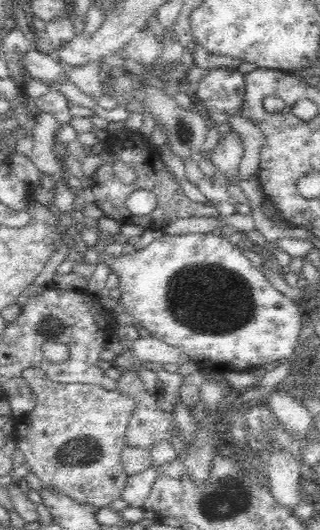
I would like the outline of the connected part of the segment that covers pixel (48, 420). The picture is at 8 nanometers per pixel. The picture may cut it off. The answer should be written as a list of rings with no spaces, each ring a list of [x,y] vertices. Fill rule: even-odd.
[[[26,368],[21,376],[36,394],[37,400],[32,411],[24,417],[26,428],[16,443],[30,472],[40,478],[43,488],[52,489],[80,504],[90,504],[97,509],[121,499],[129,476],[123,470],[121,453],[127,423],[136,407],[134,400],[116,388],[107,390],[83,383],[56,383],[48,379],[40,368]]]

